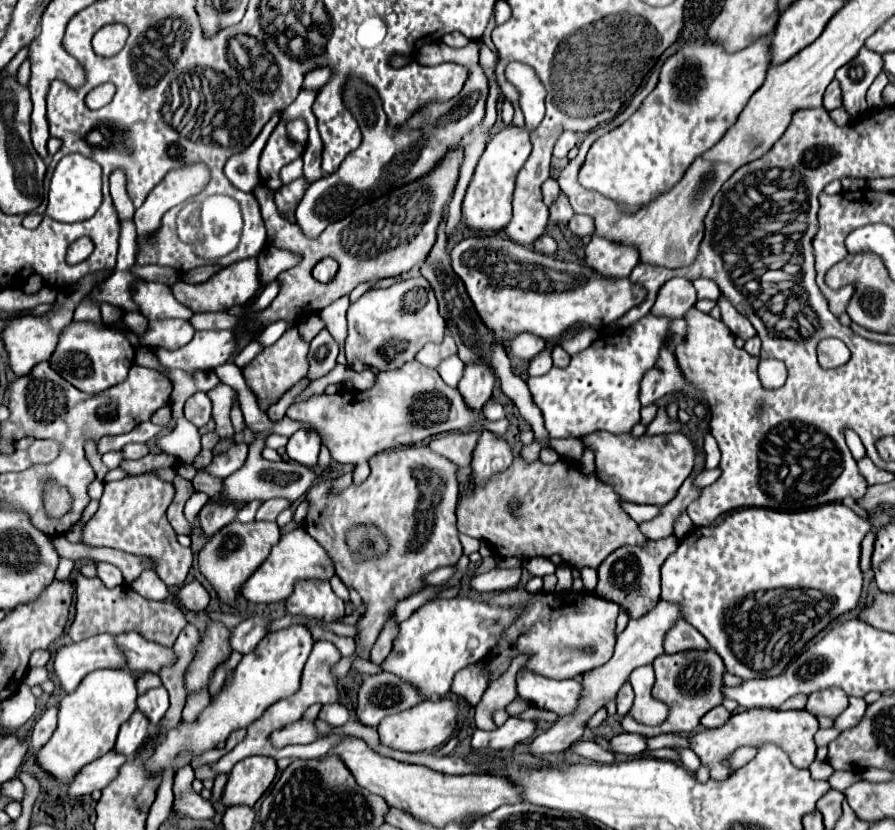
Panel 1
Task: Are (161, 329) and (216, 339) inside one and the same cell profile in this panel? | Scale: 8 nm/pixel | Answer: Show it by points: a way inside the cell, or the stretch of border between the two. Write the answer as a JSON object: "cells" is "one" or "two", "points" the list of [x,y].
{"cells":"two","points":[[151,349],[167,348],[168,350],[177,350],[177,348],[188,344],[193,339],[196,331]]}

